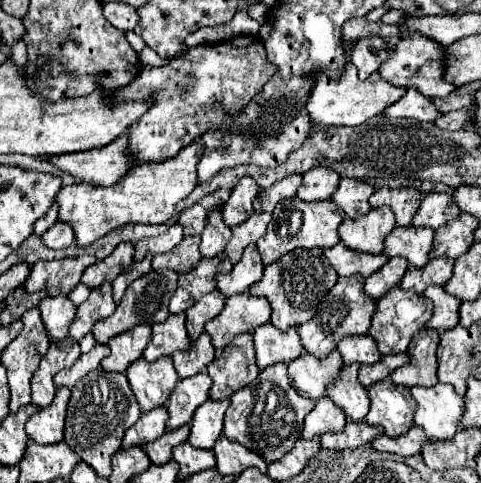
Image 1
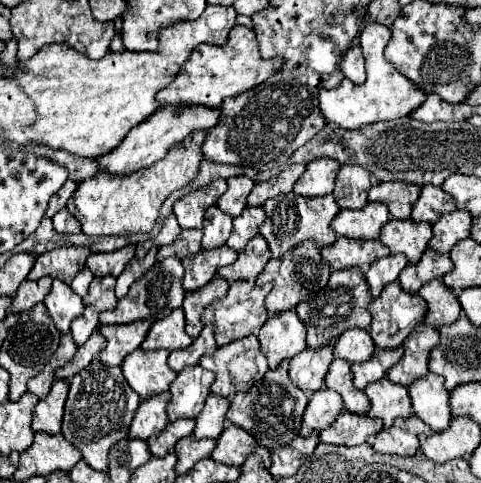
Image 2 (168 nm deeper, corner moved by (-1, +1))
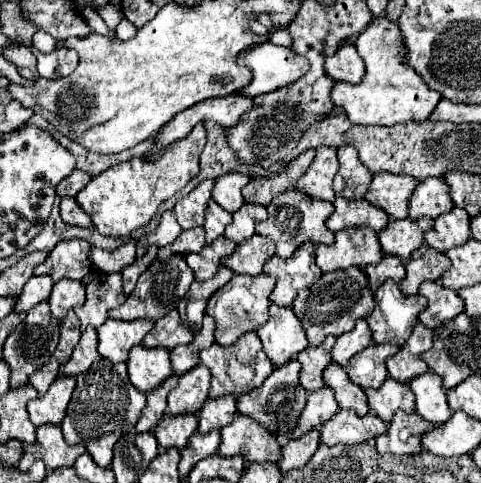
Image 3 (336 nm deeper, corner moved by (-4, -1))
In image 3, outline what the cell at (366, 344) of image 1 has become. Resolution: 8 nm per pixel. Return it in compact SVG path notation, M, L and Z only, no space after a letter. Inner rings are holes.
M364 318L356 320L354 330L338 336L334 348L332 348L332 360L340 366L348 366L350 358L358 352L362 352L366 346L372 344L372 330Z

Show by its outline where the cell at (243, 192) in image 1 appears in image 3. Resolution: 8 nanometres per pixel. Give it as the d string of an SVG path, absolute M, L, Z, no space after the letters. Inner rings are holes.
M226 172L220 178L216 178L214 188L212 188L212 198L228 212L236 212L242 204L242 186L246 186L250 182L248 174L242 172Z

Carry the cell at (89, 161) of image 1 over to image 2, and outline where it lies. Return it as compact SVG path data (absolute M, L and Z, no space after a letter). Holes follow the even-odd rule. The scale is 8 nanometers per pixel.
M161 108L153 116L149 116L145 122L133 126L129 130L129 134L125 136L125 140L113 152L101 156L97 160L99 170L103 170L107 174L113 174L113 176L127 176L127 174L133 174L137 170L143 170L147 166L155 164L157 160L165 158L167 152L173 146L181 144L193 132L213 128L213 124L217 124L217 116L219 116L219 110L209 112L207 108L193 108L193 112L185 112L181 116L173 116L173 112L169 112L169 108Z

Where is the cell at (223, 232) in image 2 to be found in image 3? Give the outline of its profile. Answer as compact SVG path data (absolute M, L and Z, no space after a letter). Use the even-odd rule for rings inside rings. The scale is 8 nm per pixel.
M214 200L208 202L206 208L206 222L204 222L204 232L206 232L206 242L216 240L218 236L224 234L224 228L232 222L232 214L226 212L222 206L218 206Z

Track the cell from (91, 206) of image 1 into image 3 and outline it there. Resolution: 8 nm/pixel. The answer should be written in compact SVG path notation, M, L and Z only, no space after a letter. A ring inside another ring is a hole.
M196 124L192 132L174 142L172 148L156 156L132 158L120 164L110 166L108 170L94 176L84 190L78 192L78 204L90 214L92 224L104 236L128 236L132 230L142 228L156 214L158 206L182 190L196 174L198 174L198 156L206 144L206 128L204 124Z

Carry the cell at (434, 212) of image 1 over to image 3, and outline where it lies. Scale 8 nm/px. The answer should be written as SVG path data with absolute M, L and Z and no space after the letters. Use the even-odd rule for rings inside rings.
M426 178L416 184L410 196L408 214L410 218L422 218L422 216L438 218L440 214L452 208L454 204L450 200L448 184L444 182L444 178Z

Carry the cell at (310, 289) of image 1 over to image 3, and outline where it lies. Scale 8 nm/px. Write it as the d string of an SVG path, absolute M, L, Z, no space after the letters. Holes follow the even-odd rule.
M304 242L296 248L290 258L272 256L264 264L264 272L276 276L276 288L270 294L270 300L278 306L290 306L298 290L318 282L322 270L314 262L316 244Z

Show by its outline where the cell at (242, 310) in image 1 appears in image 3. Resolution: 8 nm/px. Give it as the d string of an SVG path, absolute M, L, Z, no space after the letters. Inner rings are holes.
M264 272L258 276L236 274L226 286L222 286L212 294L206 306L206 314L210 314L216 322L214 336L218 344L234 344L242 334L258 330L258 326L268 320L268 306L270 306L268 296L274 290L274 282L276 278Z

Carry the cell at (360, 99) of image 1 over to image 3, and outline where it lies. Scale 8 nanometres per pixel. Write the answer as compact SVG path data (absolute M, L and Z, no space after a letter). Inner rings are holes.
M386 16L374 18L368 28L356 38L358 54L364 61L366 72L360 84L336 84L332 88L332 102L346 112L350 122L354 124L380 124L392 126L396 122L408 120L424 120L432 114L442 94L430 90L426 82L416 74L416 70L408 64L404 38L396 22Z

